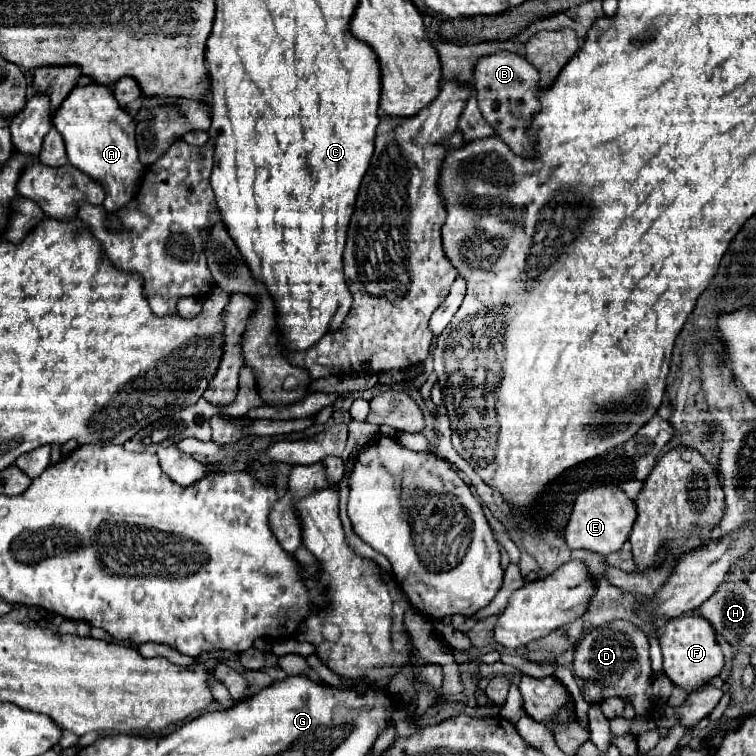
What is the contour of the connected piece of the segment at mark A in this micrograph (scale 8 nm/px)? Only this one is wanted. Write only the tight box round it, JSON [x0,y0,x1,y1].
[52,84,144,222]

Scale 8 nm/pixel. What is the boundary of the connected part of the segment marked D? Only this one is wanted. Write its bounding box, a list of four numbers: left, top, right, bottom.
[574,620,654,716]

